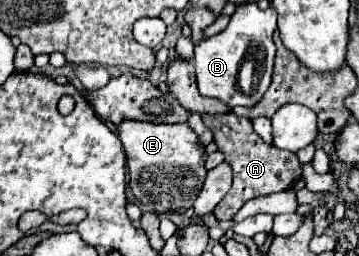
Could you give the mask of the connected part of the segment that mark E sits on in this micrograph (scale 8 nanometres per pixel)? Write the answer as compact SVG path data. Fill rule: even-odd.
M121 121L115 133L123 141L129 161L129 187L135 199L157 215L185 213L193 207L205 179L205 147L189 125Z

